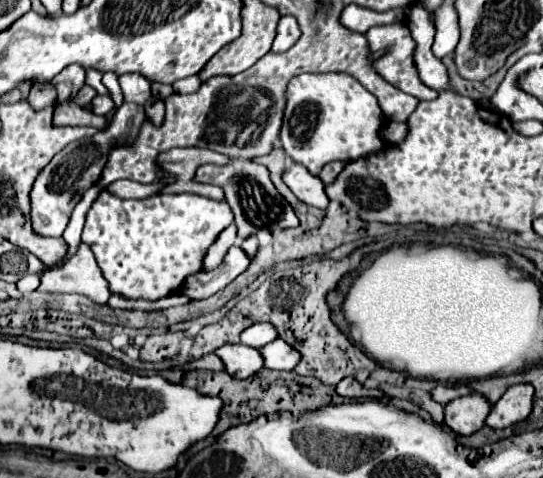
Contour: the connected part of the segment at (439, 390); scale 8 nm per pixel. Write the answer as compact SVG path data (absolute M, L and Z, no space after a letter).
M438 385L436 389L430 391L432 393L432 399L434 401L440 401L442 405L446 405L448 401L460 397L460 395L466 395L466 393L472 393L472 389L468 389L466 385L456 385L456 387L446 387L446 385Z

